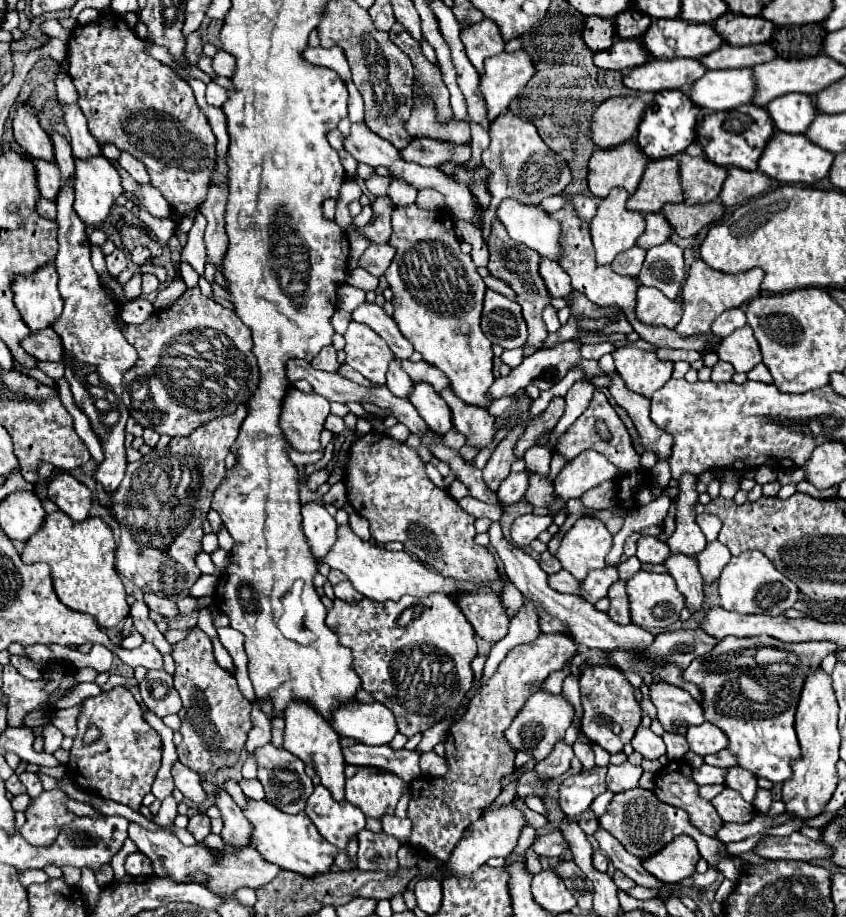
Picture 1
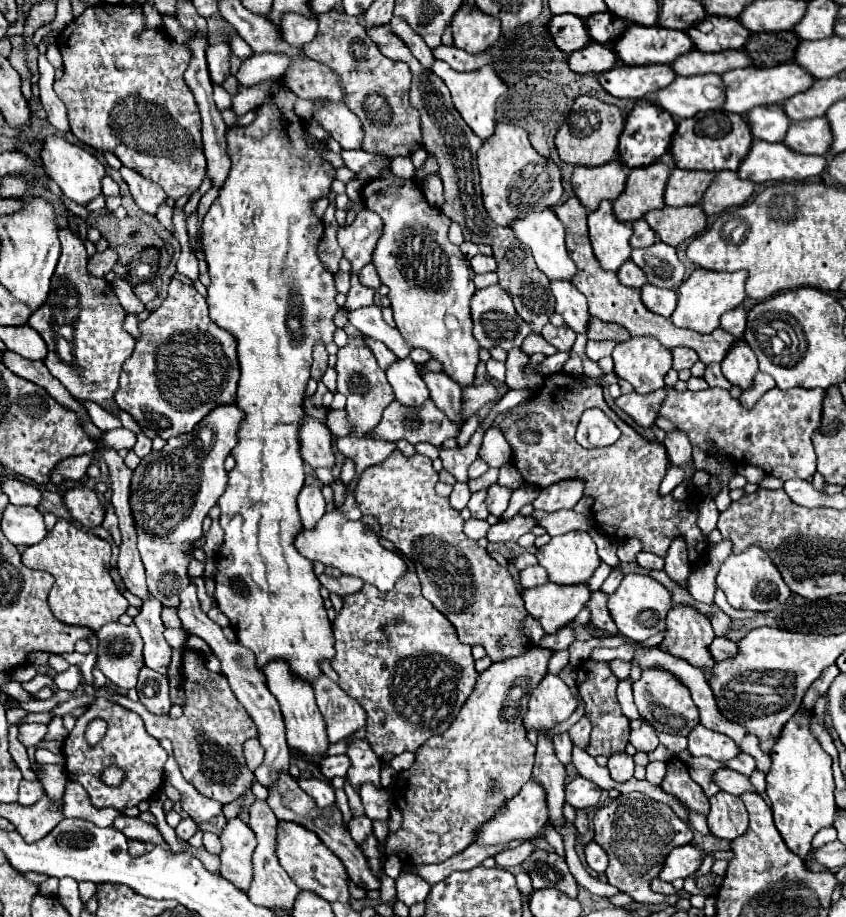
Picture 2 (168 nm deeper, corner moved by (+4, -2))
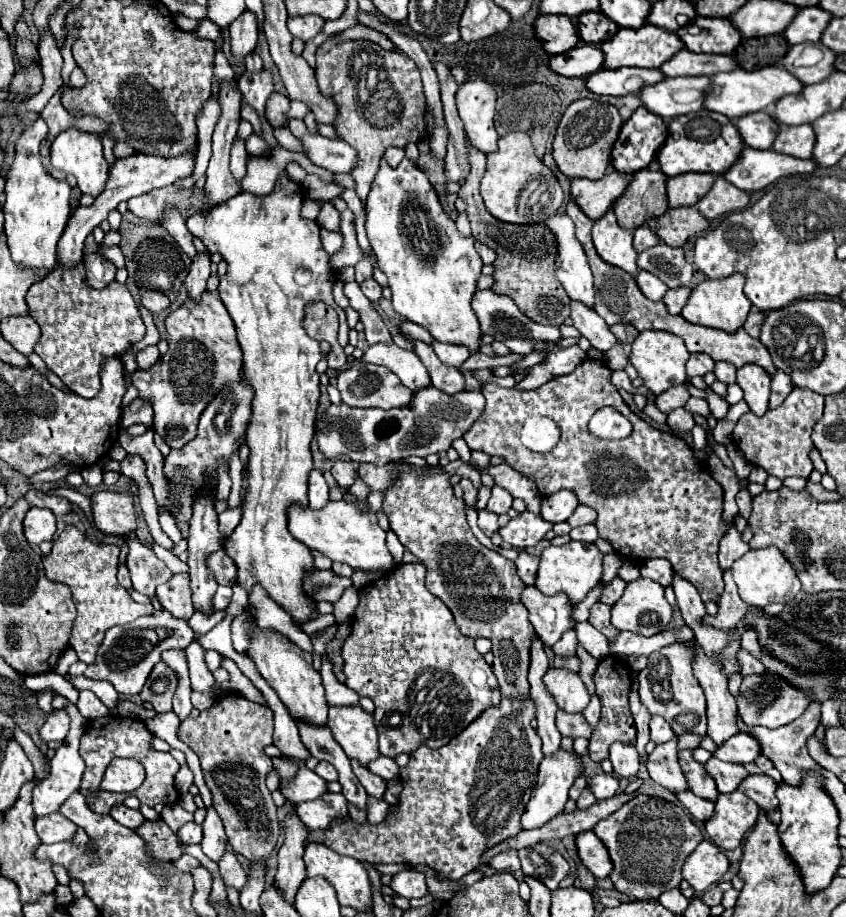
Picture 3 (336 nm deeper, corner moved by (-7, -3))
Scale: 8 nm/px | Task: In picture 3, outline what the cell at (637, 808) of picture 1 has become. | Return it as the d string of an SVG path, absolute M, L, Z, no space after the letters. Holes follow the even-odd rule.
M645 794L635 796L631 802L621 806L611 816L599 820L593 828L593 832L609 850L609 858L613 862L613 872L609 874L609 878L613 882L613 888L617 892L627 894L637 900L657 900L665 890L679 888L679 884L683 880L683 876L681 876L683 862L697 848L697 844L703 840L701 830L693 824L691 816L679 804L667 802L663 798L645 796Z

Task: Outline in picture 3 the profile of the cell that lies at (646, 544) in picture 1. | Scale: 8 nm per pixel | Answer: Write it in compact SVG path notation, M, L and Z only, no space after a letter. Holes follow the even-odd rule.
M657 558L657 560L645 560L641 564L641 576L643 578L651 578L655 582L659 582L663 588L671 586L671 580L673 580L673 570L671 570L671 564L663 558Z

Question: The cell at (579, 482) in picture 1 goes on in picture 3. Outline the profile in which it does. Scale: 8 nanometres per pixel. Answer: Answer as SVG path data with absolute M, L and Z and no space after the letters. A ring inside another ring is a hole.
M561 490L541 500L541 516L551 524L565 522L573 514L577 504L577 496L571 490Z

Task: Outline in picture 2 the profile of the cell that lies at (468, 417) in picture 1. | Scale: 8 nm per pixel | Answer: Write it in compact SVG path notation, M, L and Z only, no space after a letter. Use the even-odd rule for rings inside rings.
M424 373L422 379L430 389L430 399L434 405L444 411L450 421L462 423L462 387L446 373Z

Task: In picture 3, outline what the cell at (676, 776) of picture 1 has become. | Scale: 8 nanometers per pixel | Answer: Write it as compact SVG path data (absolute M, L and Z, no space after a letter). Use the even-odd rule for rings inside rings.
M681 750L679 752L679 764L685 772L685 778L689 782L689 790L701 798L715 800L719 796L713 778L705 772L703 764L693 758L693 750Z

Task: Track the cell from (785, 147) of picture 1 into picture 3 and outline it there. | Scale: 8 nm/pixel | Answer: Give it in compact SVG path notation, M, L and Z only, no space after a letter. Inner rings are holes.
M743 148L737 164L723 172L721 176L745 192L763 190L765 186L773 184L775 180L789 176L789 174L809 174L815 170L813 160L801 160L787 154L779 154L775 150L753 150Z

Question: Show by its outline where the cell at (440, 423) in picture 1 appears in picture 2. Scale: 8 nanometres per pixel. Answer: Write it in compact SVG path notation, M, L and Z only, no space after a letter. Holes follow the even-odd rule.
M410 357L398 359L392 367L388 367L386 377L394 389L398 403L406 407L420 407L426 403L426 399L430 399L428 387L418 373L418 365Z

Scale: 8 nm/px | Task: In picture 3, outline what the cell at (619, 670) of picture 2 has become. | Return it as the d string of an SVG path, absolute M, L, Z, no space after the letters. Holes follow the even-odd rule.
M603 602L593 604L593 608L591 608L591 616L589 616L589 622L591 622L601 634L605 634L609 640L615 640L615 636L619 634L619 630L611 626L609 618L611 618L611 608L609 608L609 606L605 606Z

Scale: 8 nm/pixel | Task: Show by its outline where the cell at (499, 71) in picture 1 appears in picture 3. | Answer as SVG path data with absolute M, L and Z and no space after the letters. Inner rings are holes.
M469 78L459 86L457 112L473 148L483 154L497 150L497 132L493 128L497 94L483 78Z

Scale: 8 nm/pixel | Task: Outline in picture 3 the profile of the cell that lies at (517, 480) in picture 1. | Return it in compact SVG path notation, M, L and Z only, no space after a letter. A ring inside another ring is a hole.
M493 486L491 498L487 502L487 510L493 512L493 514L505 514L511 508L511 502L513 502L513 498L511 498L511 494L505 488Z

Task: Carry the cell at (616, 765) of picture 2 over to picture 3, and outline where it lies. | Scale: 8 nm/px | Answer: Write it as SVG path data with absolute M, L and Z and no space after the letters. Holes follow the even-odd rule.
M613 744L613 748L609 750L609 760L613 762L613 772L617 776L629 778L635 776L639 770L639 754L633 744Z

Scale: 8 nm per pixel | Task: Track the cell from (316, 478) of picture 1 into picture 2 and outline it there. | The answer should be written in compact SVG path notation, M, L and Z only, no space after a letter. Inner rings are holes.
M354 337L348 339L344 347L336 353L336 371L338 371L338 393L346 395L346 419L350 423L350 437L354 439L372 439L370 431L378 425L378 419L382 419L382 411L394 401L392 387L386 379L386 373L378 367L376 357L372 349L366 345L366 339Z

